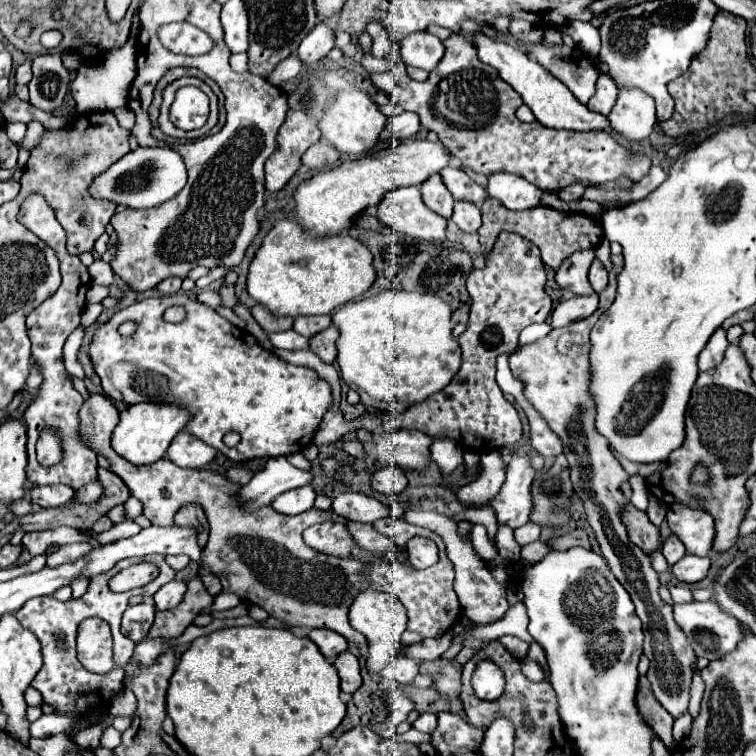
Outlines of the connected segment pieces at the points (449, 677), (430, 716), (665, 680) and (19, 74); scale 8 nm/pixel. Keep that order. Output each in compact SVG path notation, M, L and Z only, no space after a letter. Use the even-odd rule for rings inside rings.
M436 659L436 661L424 663L424 665L420 667L420 673L440 673L440 675L436 675L434 687L436 687L442 695L448 695L448 697L460 695L460 675L462 675L462 669L454 667L450 661Z
M422 713L414 723L412 727L422 731L422 733L432 733L436 729L436 723L438 723L438 715L436 713Z
M602 239L596 247L596 259L604 263L610 271L610 283L600 293L600 307L588 319L576 321L568 327L552 329L546 337L522 345L516 353L510 355L510 369L516 379L524 385L524 395L528 401L542 413L548 421L550 429L562 439L564 453L570 463L570 477L574 483L574 493L584 501L584 509L588 513L588 521L596 533L600 543L602 555L606 557L612 573L622 583L622 587L630 593L632 603L636 605L636 615L642 619L644 625L644 655L650 659L648 679L652 683L652 691L662 707L674 717L682 717L688 711L690 701L690 683L692 683L692 669L696 665L696 653L686 641L686 635L676 625L672 617L672 607L666 605L658 595L658 573L650 565L650 557L640 551L634 543L630 543L628 533L618 517L620 507L628 501L622 497L620 485L628 481L628 473L622 465L614 459L608 449L608 441L596 431L596 403L590 393L590 329L598 321L598 317L612 305L616 295L616 273L612 271L610 261L610 241Z
M24 61L18 69L16 69L16 83L28 83L32 79L32 61Z

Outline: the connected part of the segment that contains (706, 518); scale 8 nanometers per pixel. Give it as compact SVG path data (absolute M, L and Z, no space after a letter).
M672 505L666 517L670 531L682 539L690 555L706 557L714 541L714 519L702 509L688 509L684 505Z

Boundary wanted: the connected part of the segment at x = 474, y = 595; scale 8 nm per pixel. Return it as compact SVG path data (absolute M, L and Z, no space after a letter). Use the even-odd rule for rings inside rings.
M408 511L406 521L412 523L412 525L420 525L420 527L426 527L426 529L438 533L442 537L442 541L446 543L448 559L454 563L454 571L456 571L454 591L456 591L456 595L460 599L460 607L462 607L464 617L468 617L468 621L474 627L488 625L488 623L494 623L494 621L502 619L504 613L510 607L508 599L506 599L506 587L500 585L492 577L492 573L486 567L486 563L476 557L470 539L464 539L464 535L458 533L458 521L454 517L444 515L444 513L428 513L428 511Z

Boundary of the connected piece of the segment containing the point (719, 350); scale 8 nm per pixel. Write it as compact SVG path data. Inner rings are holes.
M720 327L720 329L710 337L710 341L706 343L704 351L700 353L700 359L698 359L700 371L710 371L710 367L716 367L718 363L722 363L726 347L728 347L726 331Z

